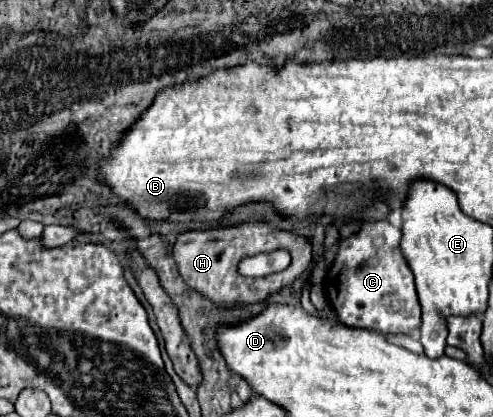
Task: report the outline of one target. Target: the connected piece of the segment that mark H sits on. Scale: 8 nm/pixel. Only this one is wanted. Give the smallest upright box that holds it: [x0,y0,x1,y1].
[173,223,311,305]

